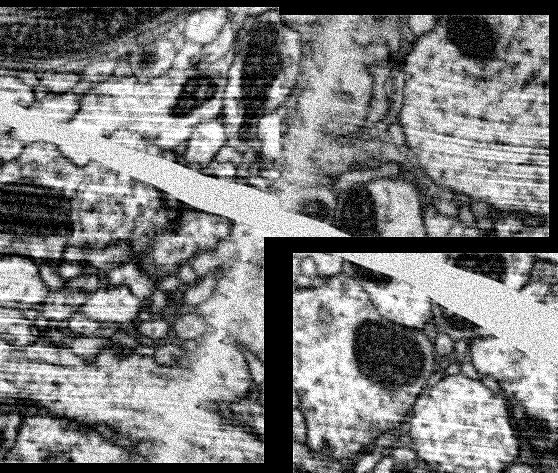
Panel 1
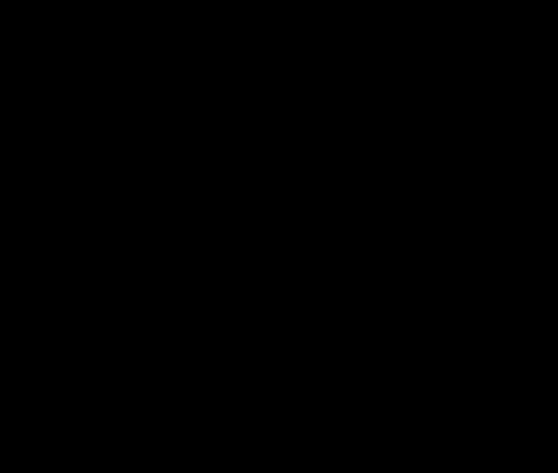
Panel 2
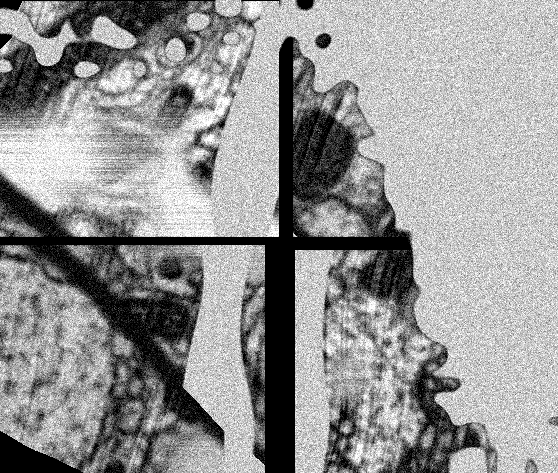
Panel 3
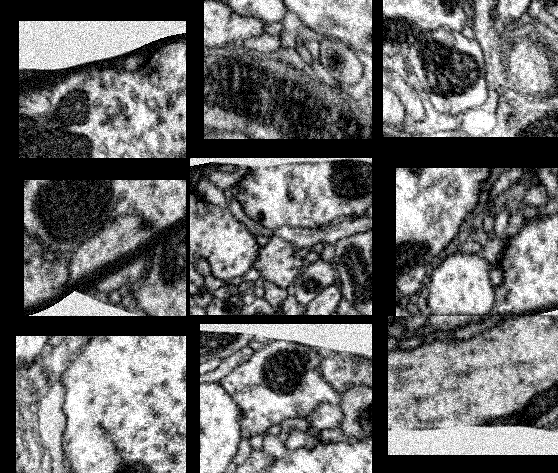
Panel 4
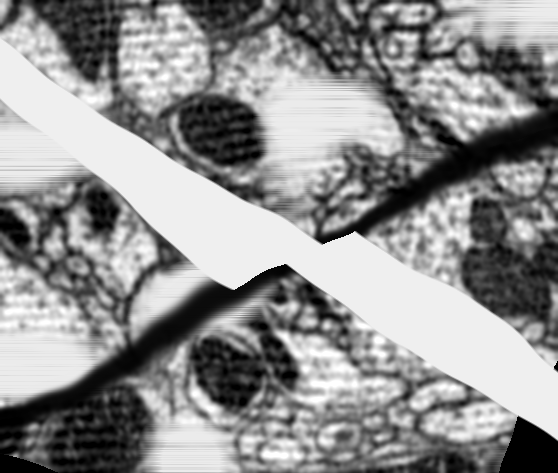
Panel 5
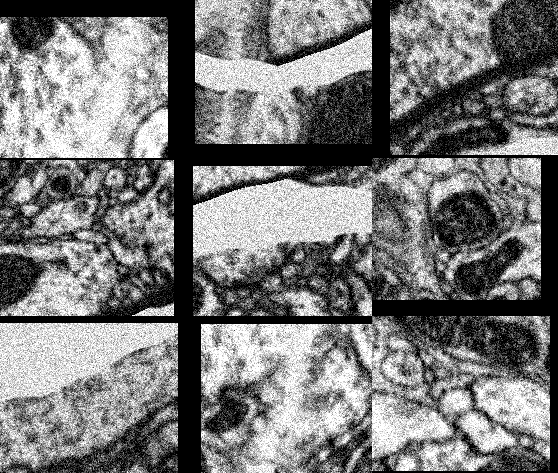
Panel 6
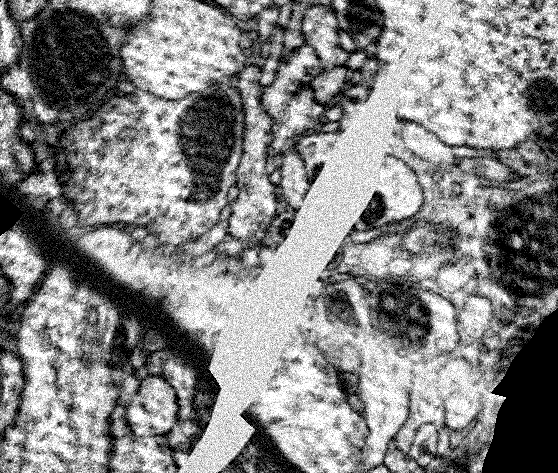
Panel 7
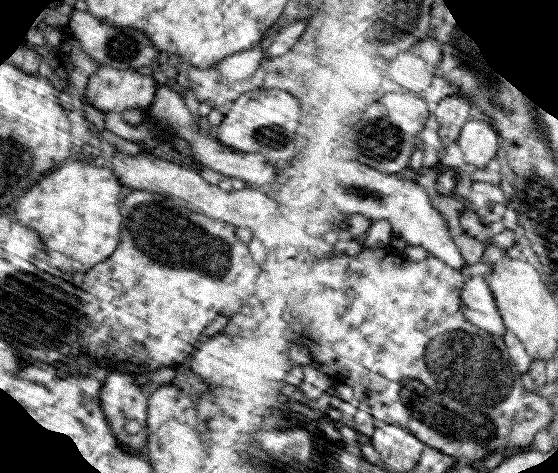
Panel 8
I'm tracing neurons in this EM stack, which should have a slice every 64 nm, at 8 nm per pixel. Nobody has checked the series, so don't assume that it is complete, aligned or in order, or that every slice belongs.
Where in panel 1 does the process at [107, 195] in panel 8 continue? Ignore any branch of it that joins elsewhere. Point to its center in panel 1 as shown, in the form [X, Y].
[460, 428]

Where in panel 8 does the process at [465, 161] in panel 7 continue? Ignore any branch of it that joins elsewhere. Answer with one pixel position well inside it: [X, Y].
[285, 40]

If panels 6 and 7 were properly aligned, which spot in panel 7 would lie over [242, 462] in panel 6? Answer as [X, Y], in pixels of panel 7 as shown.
[312, 4]

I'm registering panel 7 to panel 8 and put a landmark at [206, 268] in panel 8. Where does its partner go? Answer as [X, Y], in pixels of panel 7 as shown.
[193, 186]

